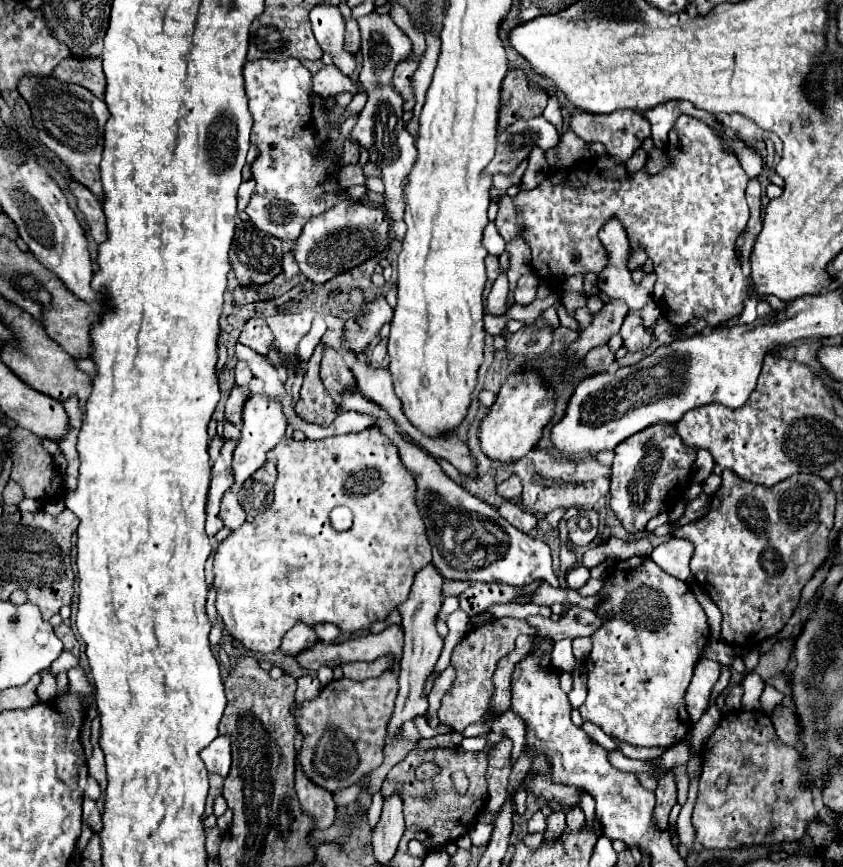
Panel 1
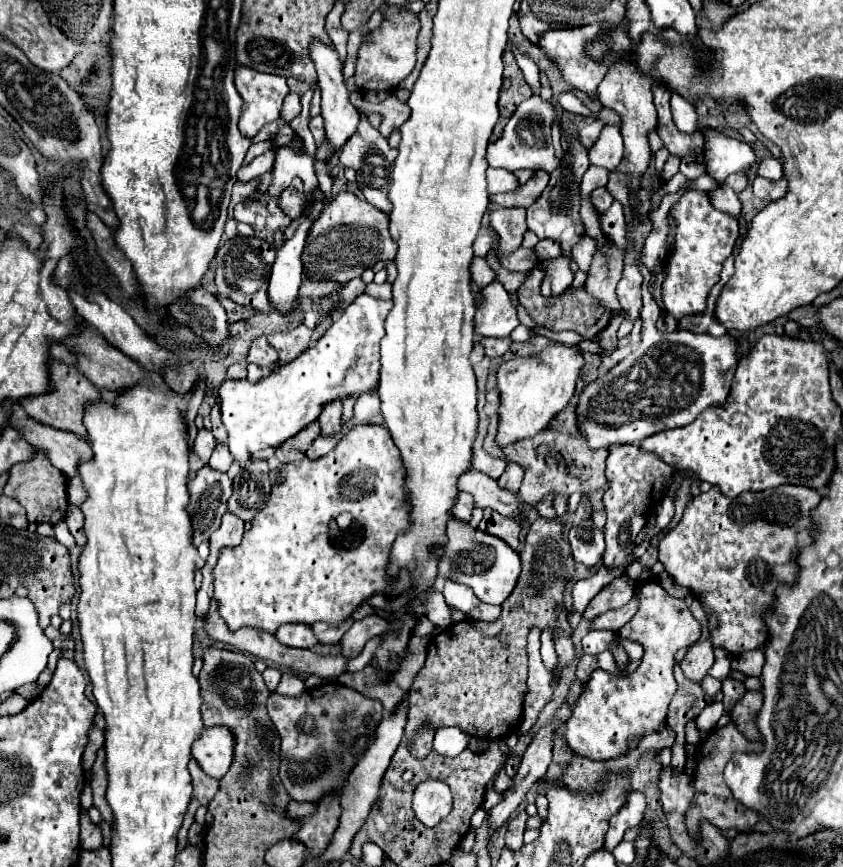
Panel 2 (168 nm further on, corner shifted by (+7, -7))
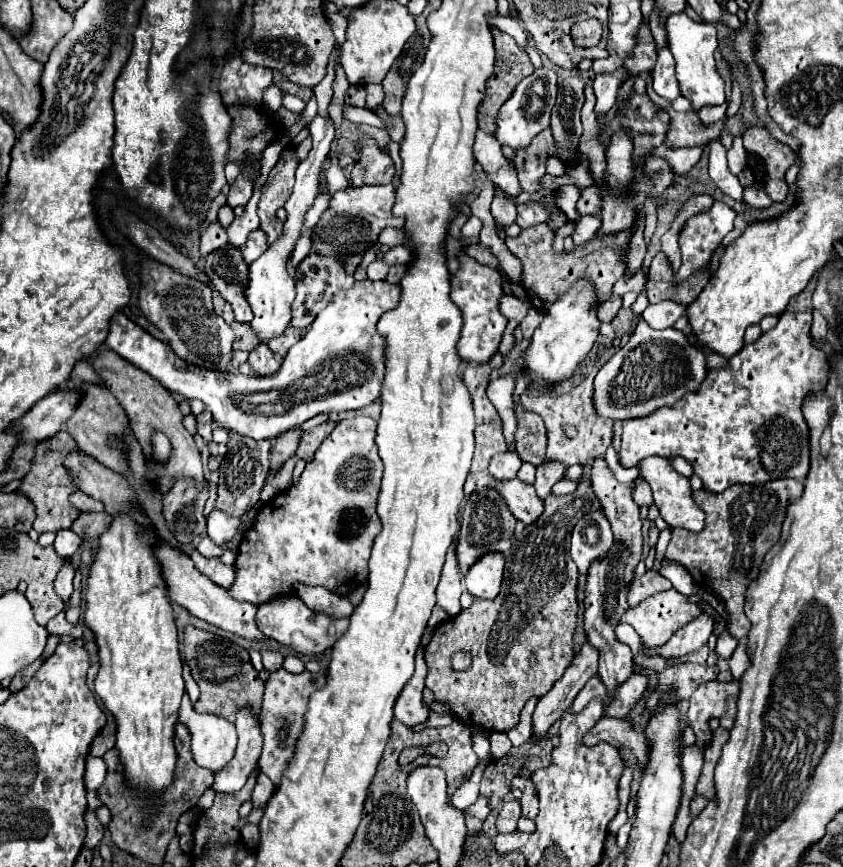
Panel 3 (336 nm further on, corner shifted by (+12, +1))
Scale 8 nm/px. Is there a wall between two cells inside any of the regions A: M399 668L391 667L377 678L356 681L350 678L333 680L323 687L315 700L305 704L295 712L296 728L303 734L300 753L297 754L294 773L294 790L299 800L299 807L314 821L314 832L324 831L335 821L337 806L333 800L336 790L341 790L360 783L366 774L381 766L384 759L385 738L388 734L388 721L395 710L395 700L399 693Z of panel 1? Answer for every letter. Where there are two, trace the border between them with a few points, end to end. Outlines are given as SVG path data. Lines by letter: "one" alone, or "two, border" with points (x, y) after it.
A: two, border (297, 759), (303, 772), (310, 779), (332, 792)

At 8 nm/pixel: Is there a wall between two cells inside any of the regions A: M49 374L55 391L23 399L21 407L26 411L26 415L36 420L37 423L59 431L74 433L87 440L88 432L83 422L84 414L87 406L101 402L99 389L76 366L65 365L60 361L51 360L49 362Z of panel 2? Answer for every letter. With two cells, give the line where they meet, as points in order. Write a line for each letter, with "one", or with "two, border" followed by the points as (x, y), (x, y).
A: one

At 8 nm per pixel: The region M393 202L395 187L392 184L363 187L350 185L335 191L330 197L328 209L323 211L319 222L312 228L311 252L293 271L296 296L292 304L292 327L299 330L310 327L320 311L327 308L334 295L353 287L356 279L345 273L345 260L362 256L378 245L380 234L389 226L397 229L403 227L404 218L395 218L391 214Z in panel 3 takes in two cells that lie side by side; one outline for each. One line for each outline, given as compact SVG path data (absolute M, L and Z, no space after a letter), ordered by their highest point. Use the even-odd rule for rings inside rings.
M350 185L330 197L328 209L323 211L319 222L313 227L311 252L332 258L347 260L354 256L362 256L378 245L382 231L389 226L402 228L404 218L395 218L391 214L392 203L395 202L395 187L387 185Z
M310 252L307 257L303 258L300 265L293 271L296 296L295 302L292 304L290 322L292 327L299 330L310 327L320 311L327 308L334 295L353 287L356 279L345 273L344 262L344 260L332 258L332 256L318 255L315 252Z

